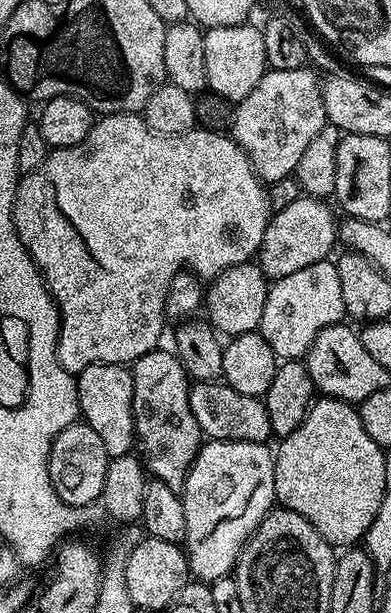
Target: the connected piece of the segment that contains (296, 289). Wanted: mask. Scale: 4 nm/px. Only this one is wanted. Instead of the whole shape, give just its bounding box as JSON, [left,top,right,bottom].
[259,259,345,360]

